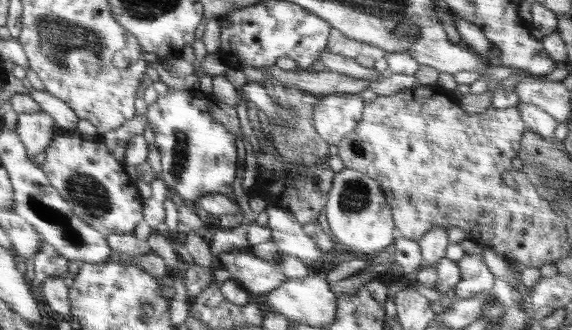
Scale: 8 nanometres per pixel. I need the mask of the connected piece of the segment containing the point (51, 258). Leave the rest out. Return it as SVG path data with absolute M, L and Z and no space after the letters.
M47 242L41 243L41 249L33 255L35 271L34 284L41 285L49 277L65 278L69 271L69 260L61 257L59 252Z

